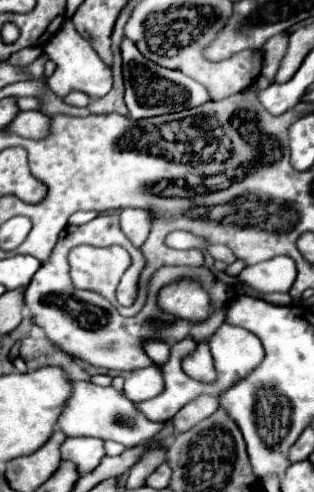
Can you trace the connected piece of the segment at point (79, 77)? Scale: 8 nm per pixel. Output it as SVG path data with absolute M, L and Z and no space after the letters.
M62 24L60 32L56 32L56 36L52 36L52 40L44 46L44 52L56 64L56 70L46 84L58 98L64 98L70 92L84 92L90 98L102 98L110 92L112 88L110 68L106 68L106 64L100 60L94 48L76 32L74 24Z

